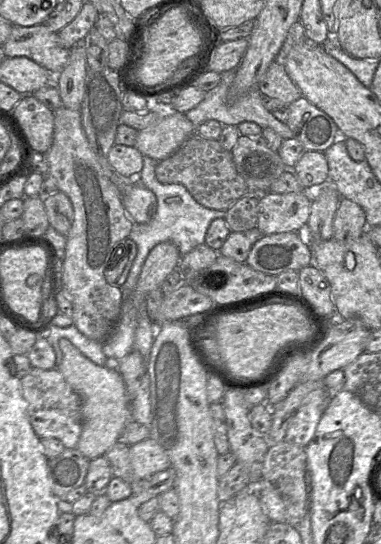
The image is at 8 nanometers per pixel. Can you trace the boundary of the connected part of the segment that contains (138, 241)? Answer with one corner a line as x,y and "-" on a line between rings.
144,155
142,159
143,166
138,174
138,182
154,193
157,199
157,209
151,222
147,224
137,224
133,221
129,238
135,242
137,254
126,281
120,286
122,290
122,300
123,296
129,297
135,289
142,266
149,252
155,245
161,242
170,242
177,247
181,258
192,251
196,246
205,242
205,234
212,220
224,218
225,216
225,211
206,208
196,202
182,184
164,184
159,182
155,175
155,168
158,162

